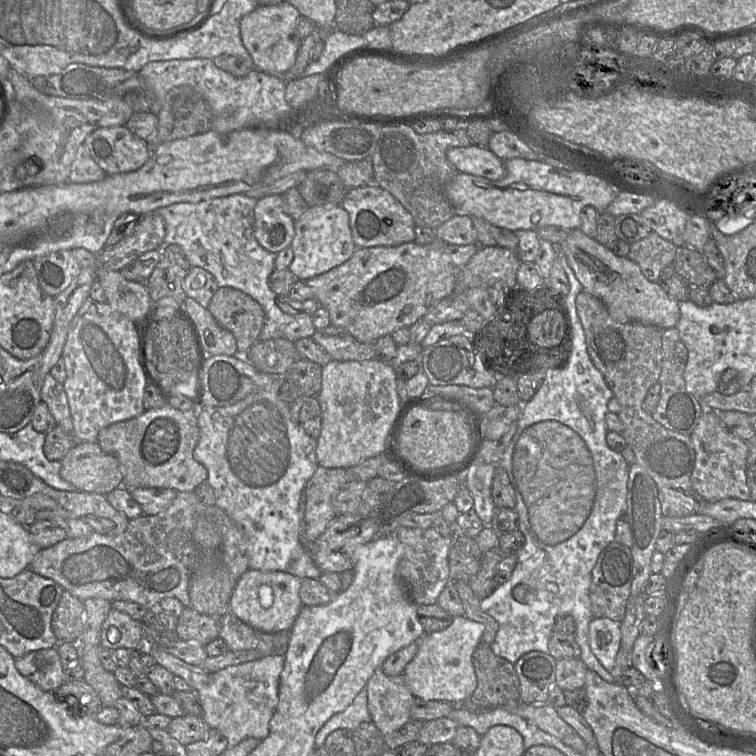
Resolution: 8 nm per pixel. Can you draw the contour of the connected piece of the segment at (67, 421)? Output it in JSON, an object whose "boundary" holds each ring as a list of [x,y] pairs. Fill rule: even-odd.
{"boundary":[[[50,373],[45,377],[41,399],[48,405],[57,426],[69,435],[73,435],[73,421],[63,384],[56,381]]]}

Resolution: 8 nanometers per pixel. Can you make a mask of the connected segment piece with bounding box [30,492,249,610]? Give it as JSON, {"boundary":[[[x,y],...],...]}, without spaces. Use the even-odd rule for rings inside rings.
{"boundary":[[[178,492],[175,499],[166,509],[157,515],[143,514],[137,518],[129,520],[126,530],[119,535],[110,536],[92,531],[86,537],[73,539],[66,538],[51,547],[39,550],[30,564],[30,569],[43,577],[54,580],[64,590],[67,590],[82,601],[89,598],[101,598],[110,602],[126,600],[140,604],[149,610],[156,610],[159,602],[167,597],[176,598],[184,607],[189,607],[189,583],[196,568],[199,565],[203,568],[215,568],[218,566],[219,560],[221,560],[221,563],[229,571],[235,581],[237,581],[249,569],[248,542],[243,528],[235,523],[222,509],[218,508],[216,505],[208,506],[203,504],[194,492]]]}

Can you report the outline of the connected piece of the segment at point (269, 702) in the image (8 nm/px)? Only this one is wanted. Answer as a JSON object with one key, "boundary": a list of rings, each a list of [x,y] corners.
{"boundary":[[[271,654],[214,672],[210,674],[210,683],[196,691],[203,721],[209,729],[215,729],[226,737],[228,747],[247,737],[263,740],[268,736],[270,721],[278,704],[283,667],[284,656]]]}

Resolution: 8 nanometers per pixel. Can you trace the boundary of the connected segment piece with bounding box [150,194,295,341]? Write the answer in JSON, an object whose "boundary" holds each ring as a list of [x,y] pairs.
{"boundary":[[[232,194],[232,195],[228,195],[225,197],[218,197],[218,198],[213,198],[213,199],[209,199],[209,200],[204,200],[204,201],[201,201],[198,203],[185,203],[185,202],[174,203],[169,206],[159,208],[156,211],[150,212],[150,213],[158,213],[164,219],[164,222],[166,225],[166,235],[164,238],[164,245],[170,245],[170,244],[178,245],[182,249],[184,255],[191,267],[197,266],[197,267],[201,267],[201,268],[207,270],[209,273],[211,273],[216,278],[219,287],[231,287],[234,289],[238,289],[238,290],[248,294],[249,296],[251,296],[253,299],[255,299],[261,305],[261,307],[263,308],[263,310],[265,312],[265,322],[264,322],[263,328],[259,334],[258,340],[263,341],[263,340],[268,340],[268,339],[281,338],[282,337],[282,327],[286,326],[288,323],[293,321],[295,318],[295,315],[287,314],[287,313],[283,312],[277,306],[276,297],[278,295],[276,295],[276,293],[273,292],[269,286],[268,279],[269,279],[271,273],[273,272],[273,270],[275,269],[275,260],[276,260],[277,254],[270,252],[270,251],[266,250],[265,248],[263,248],[259,244],[257,239],[255,238],[255,234],[254,234],[254,207],[256,205],[257,201],[258,201],[257,199],[248,197],[245,194]]]}

